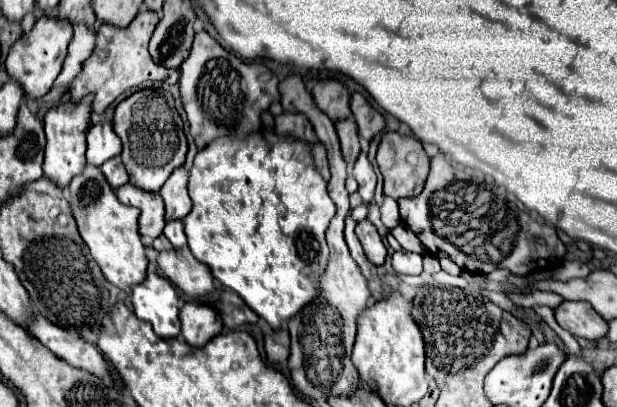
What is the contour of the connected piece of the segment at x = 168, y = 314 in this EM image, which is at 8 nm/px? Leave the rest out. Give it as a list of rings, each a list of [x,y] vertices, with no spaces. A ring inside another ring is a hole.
[[[149,272],[147,278],[133,288],[131,302],[137,318],[149,322],[157,336],[179,336],[179,296],[167,278]]]

